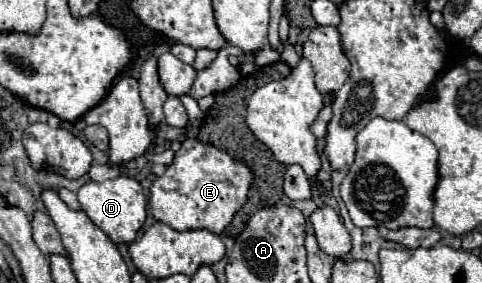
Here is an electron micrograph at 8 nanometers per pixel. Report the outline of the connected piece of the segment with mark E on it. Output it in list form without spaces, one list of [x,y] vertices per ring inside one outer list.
[[[186,139],[166,173],[152,183],[150,209],[156,221],[162,221],[176,231],[208,229],[222,233],[230,225],[234,213],[244,205],[250,183],[252,173],[244,163],[198,139]]]

